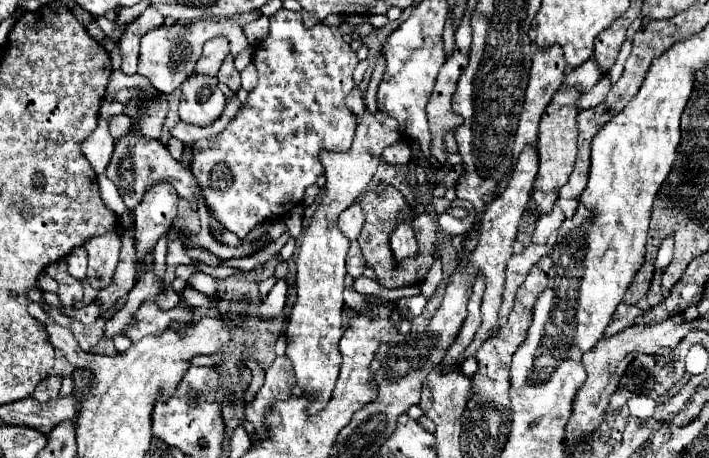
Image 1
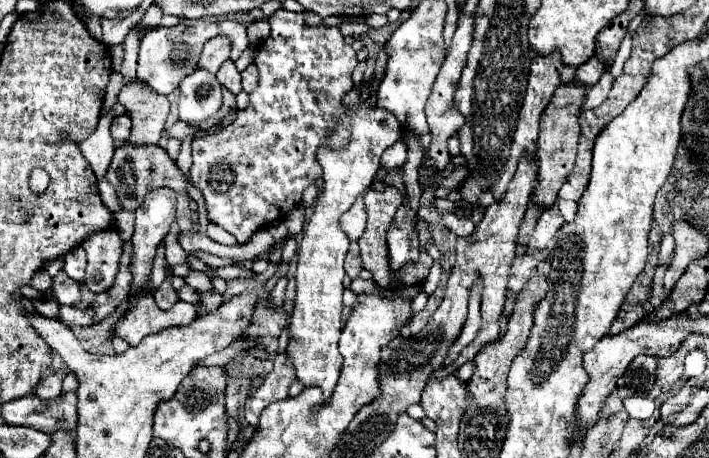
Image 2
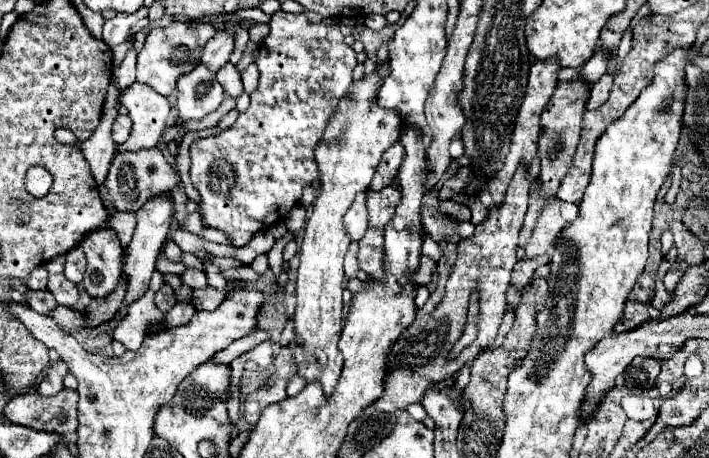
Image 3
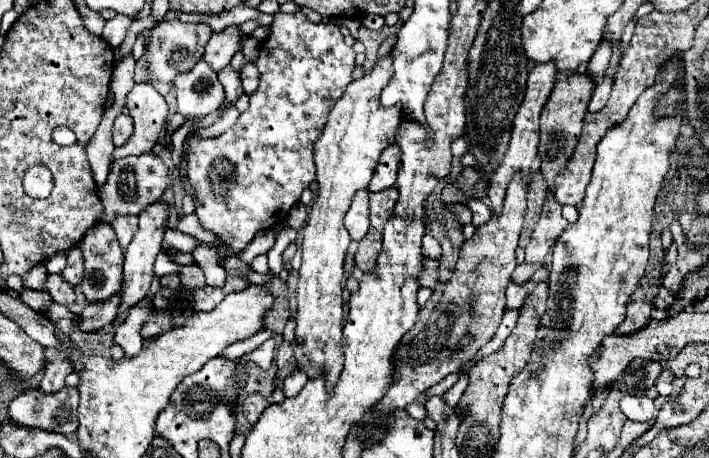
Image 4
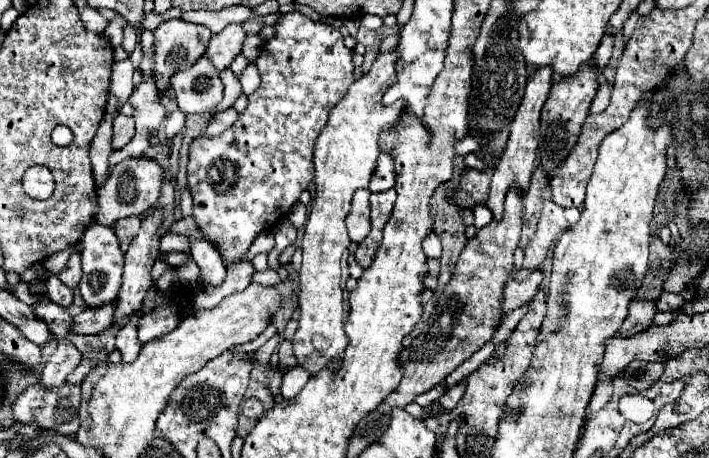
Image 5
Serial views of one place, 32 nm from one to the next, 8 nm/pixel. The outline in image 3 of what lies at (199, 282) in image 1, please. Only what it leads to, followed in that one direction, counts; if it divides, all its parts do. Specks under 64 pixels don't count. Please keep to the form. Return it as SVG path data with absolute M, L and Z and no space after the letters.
M186 268L184 274L180 276L182 278L182 284L186 284L188 288L206 288L208 282L206 282L206 274L198 268Z

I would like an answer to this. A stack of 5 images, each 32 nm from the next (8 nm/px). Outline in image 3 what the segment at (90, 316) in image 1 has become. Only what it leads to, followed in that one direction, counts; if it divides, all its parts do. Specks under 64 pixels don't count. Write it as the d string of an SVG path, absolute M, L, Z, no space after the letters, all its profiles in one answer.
M56 306L56 310L52 312L52 318L54 322L58 322L58 326L62 326L62 330L68 330L68 332L74 332L76 328L86 324L86 316L68 306Z

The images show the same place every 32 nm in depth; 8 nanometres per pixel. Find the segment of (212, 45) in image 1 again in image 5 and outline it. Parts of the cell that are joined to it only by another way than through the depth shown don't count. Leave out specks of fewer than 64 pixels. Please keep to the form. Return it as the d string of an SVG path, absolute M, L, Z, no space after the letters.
M228 24L222 32L212 36L206 48L206 56L212 60L212 64L218 70L226 70L232 64L232 60L242 52L244 38L246 32L242 24Z

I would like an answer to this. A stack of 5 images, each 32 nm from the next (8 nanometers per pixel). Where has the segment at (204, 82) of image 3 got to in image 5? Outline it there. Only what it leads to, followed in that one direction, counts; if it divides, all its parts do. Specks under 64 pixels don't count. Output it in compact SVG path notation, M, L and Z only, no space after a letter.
M202 56L194 66L172 76L170 88L176 94L178 108L184 114L202 114L212 112L222 100L222 80L220 72L214 70L214 64Z

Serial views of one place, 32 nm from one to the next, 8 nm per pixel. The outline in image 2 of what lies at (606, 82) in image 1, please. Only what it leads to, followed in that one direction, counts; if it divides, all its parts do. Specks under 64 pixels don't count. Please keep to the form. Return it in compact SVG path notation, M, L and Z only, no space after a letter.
M604 72L602 78L590 88L590 92L586 94L586 100L584 100L584 108L598 108L606 98L608 98L608 92L612 88L612 82L614 82L614 76L610 72Z

